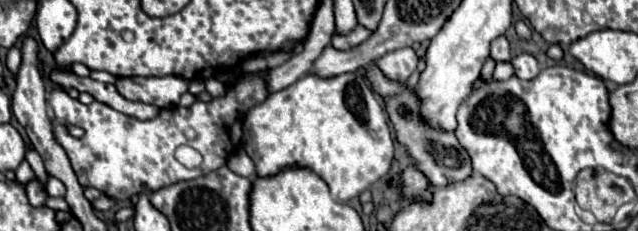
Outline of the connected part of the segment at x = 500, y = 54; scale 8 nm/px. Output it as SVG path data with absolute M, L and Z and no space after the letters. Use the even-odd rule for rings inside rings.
M501 35L501 37L493 40L490 48L490 56L495 61L509 61L511 59L509 57L509 41L507 41L505 35Z

